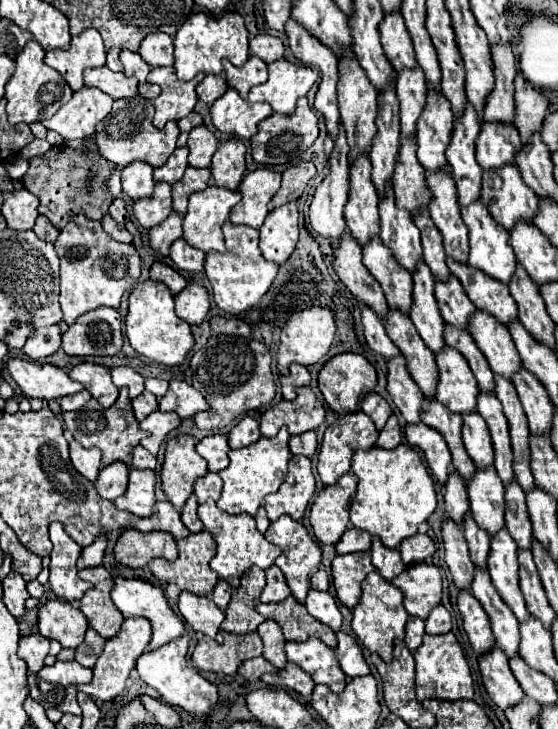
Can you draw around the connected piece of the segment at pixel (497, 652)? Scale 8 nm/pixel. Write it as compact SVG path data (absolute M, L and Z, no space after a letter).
M492 648L480 658L480 672L488 696L496 702L500 710L516 706L526 696L522 694L522 688L518 686L514 674L510 674L508 656L500 648Z

